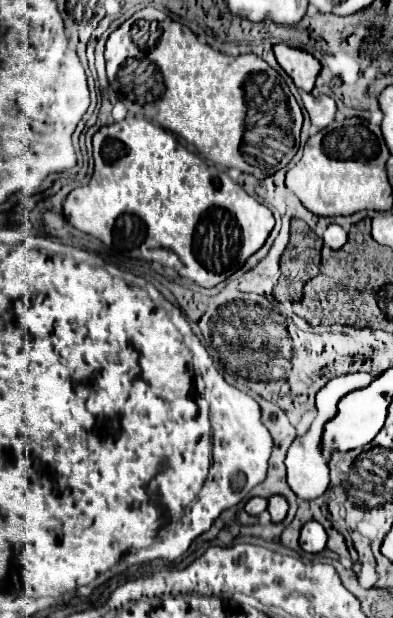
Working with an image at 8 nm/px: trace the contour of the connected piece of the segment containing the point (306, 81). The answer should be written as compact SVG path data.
M276 44L274 54L276 54L276 60L282 66L282 70L294 80L296 88L300 88L304 92L312 92L314 80L320 72L320 62L310 52L292 48L286 44Z

